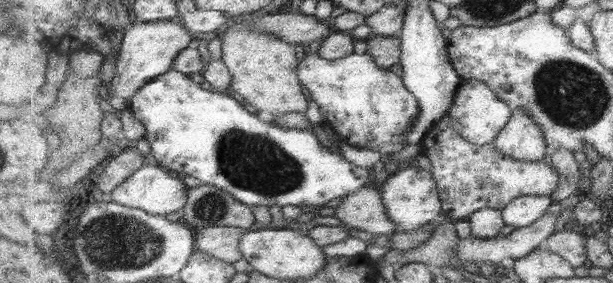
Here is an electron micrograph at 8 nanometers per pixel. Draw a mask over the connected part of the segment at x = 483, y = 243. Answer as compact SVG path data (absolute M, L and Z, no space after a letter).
M558 202L550 205L547 214L538 222L534 222L532 226L515 229L512 234L504 238L480 239L474 236L470 238L461 238L455 253L457 257L464 262L473 262L479 266L482 262L491 262L494 266L500 265L504 258L512 258L514 261L527 257L532 254L538 247L546 245L550 236L557 233L559 221L561 220L562 206Z

